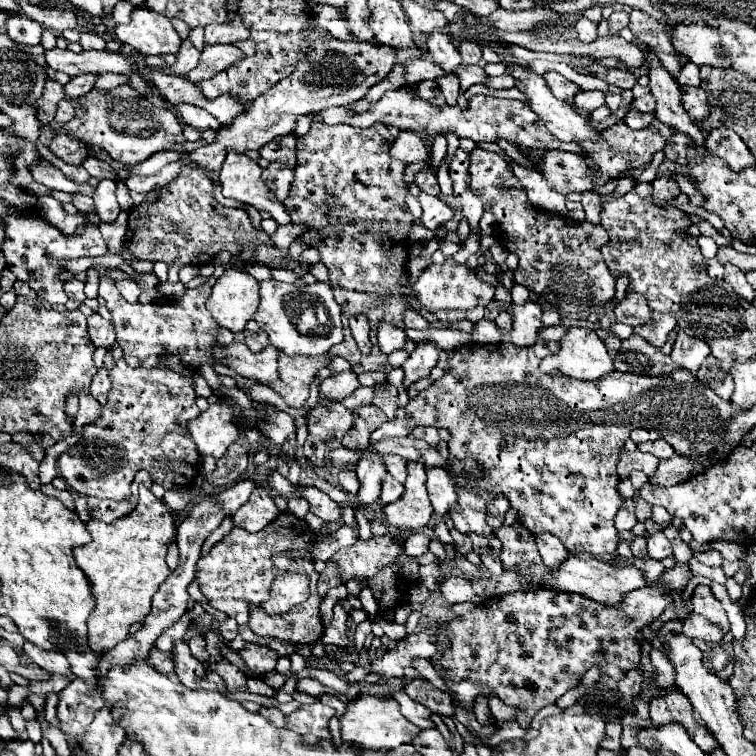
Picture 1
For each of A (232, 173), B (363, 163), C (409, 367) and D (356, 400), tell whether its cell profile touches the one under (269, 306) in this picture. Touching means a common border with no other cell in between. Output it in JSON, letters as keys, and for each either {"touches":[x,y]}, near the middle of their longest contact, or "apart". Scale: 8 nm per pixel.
{"A":"apart","B":{"touches":[333,295]},"C":"apart","D":"apart"}

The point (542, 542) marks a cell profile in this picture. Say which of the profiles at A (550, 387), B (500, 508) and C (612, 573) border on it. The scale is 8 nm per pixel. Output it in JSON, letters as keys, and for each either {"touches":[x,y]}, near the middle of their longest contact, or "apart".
{"A":{"touches":[558,538]},"B":"apart","C":{"touches":[562,563]}}

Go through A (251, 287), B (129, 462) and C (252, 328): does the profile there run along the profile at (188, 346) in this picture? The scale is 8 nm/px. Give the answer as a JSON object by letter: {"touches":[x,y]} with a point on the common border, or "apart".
{"A":{"touches":[209,310]},"B":{"touches":[129,364]},"C":"apart"}

